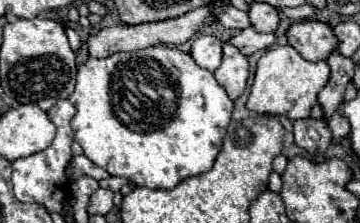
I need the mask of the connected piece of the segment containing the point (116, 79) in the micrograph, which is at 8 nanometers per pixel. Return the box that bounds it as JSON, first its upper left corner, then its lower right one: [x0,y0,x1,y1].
[69,46,233,190]

